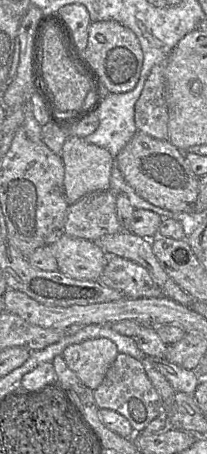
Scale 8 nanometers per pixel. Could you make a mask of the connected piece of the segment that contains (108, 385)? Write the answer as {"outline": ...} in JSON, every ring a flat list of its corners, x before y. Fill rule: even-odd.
{"outline":[[119,353,108,369,102,383,93,391,99,409,114,411,125,417,135,433,141,433,163,412,163,400,149,377,143,364,137,359]]}

